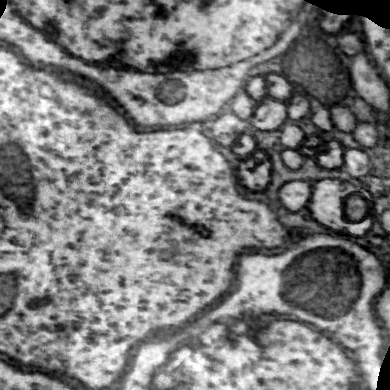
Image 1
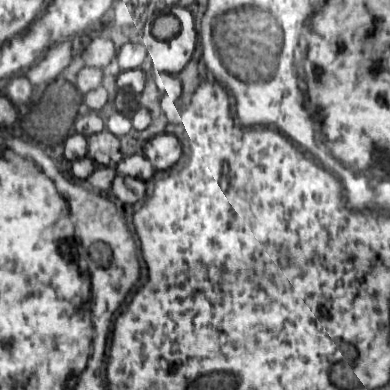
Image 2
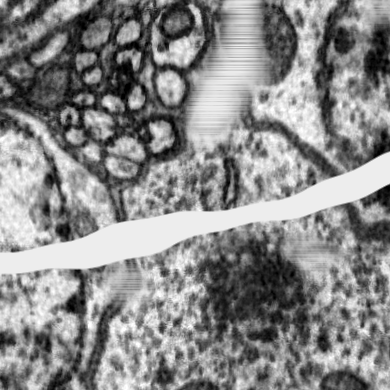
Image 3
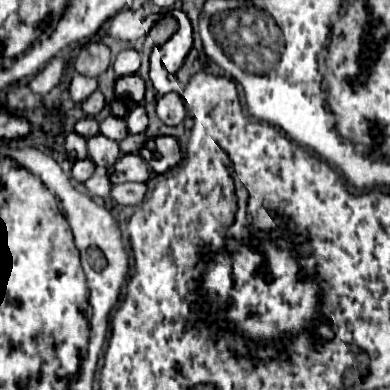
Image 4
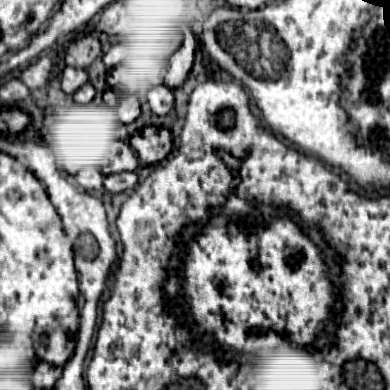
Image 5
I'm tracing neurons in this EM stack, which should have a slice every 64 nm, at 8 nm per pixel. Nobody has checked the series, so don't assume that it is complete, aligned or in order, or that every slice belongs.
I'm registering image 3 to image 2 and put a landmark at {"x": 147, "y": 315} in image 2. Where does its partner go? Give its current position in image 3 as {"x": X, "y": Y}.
{"x": 140, "y": 323}

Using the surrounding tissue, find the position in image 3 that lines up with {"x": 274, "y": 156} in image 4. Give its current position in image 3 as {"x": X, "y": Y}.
{"x": 280, "y": 160}

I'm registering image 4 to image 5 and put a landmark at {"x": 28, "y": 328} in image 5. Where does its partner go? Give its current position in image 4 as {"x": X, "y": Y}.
{"x": 35, "y": 339}

